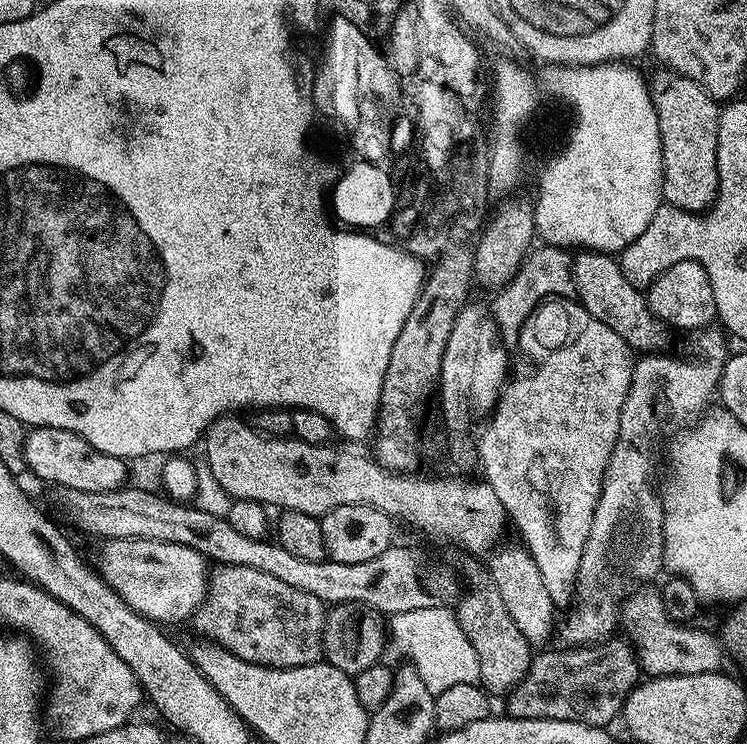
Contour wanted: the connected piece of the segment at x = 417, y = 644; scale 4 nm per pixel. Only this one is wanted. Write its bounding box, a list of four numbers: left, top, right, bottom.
[391,606,479,693]

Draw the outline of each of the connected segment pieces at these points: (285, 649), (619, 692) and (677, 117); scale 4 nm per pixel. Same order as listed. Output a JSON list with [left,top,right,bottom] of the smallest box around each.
[[190,564,326,668],[507,639,642,728],[650,67,721,213]]

